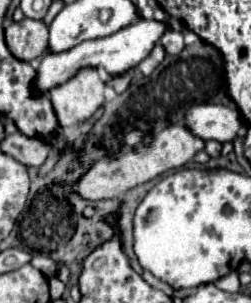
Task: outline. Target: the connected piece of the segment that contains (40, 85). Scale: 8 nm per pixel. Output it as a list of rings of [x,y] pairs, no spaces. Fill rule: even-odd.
[[[137,19],[135,23],[123,27],[121,31],[117,31],[117,33],[113,33],[109,37],[83,41],[77,47],[73,47],[69,51],[63,51],[63,53],[49,53],[49,55],[45,55],[45,59],[37,67],[35,91],[37,93],[45,93],[45,91],[53,89],[55,85],[65,83],[67,79],[71,79],[83,67],[105,67],[107,73],[111,73],[111,75],[125,73],[127,69],[135,67],[139,61],[143,61],[151,53],[151,49],[155,47],[155,43],[161,39],[163,33],[165,33],[165,25],[163,23]]]

